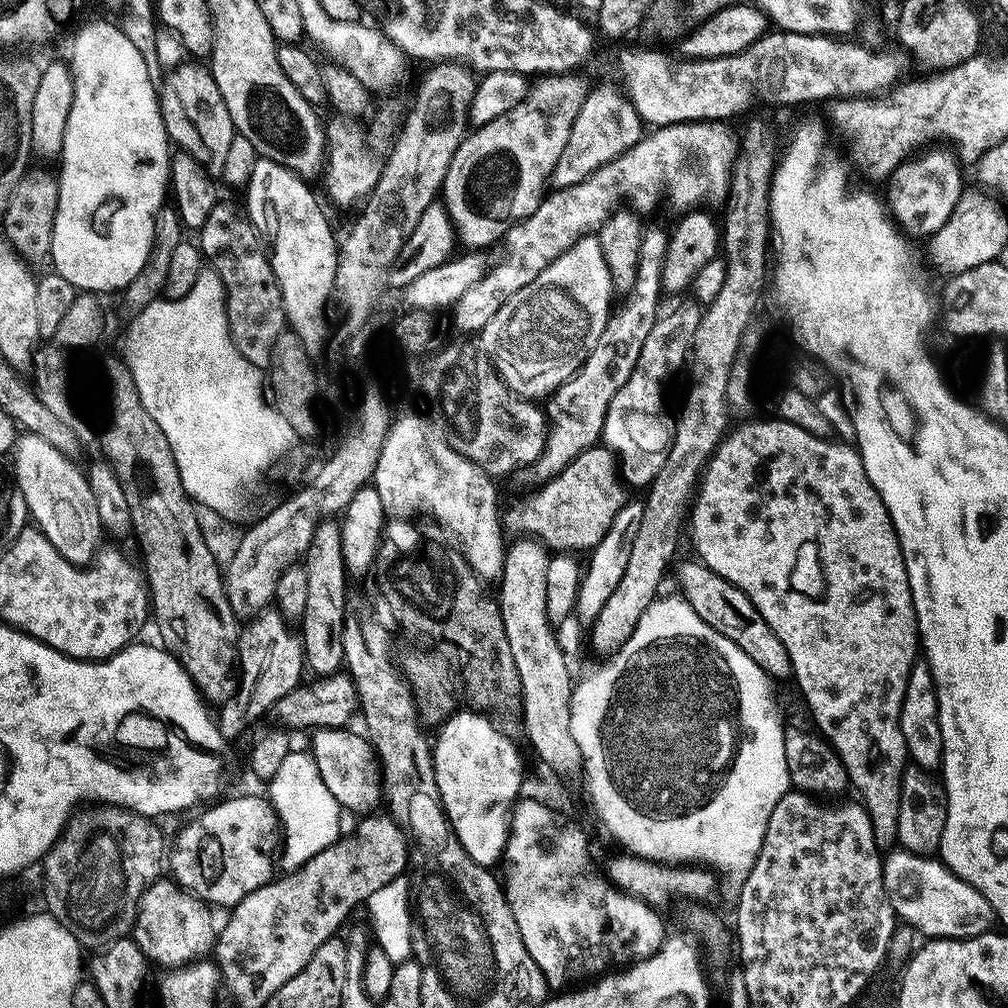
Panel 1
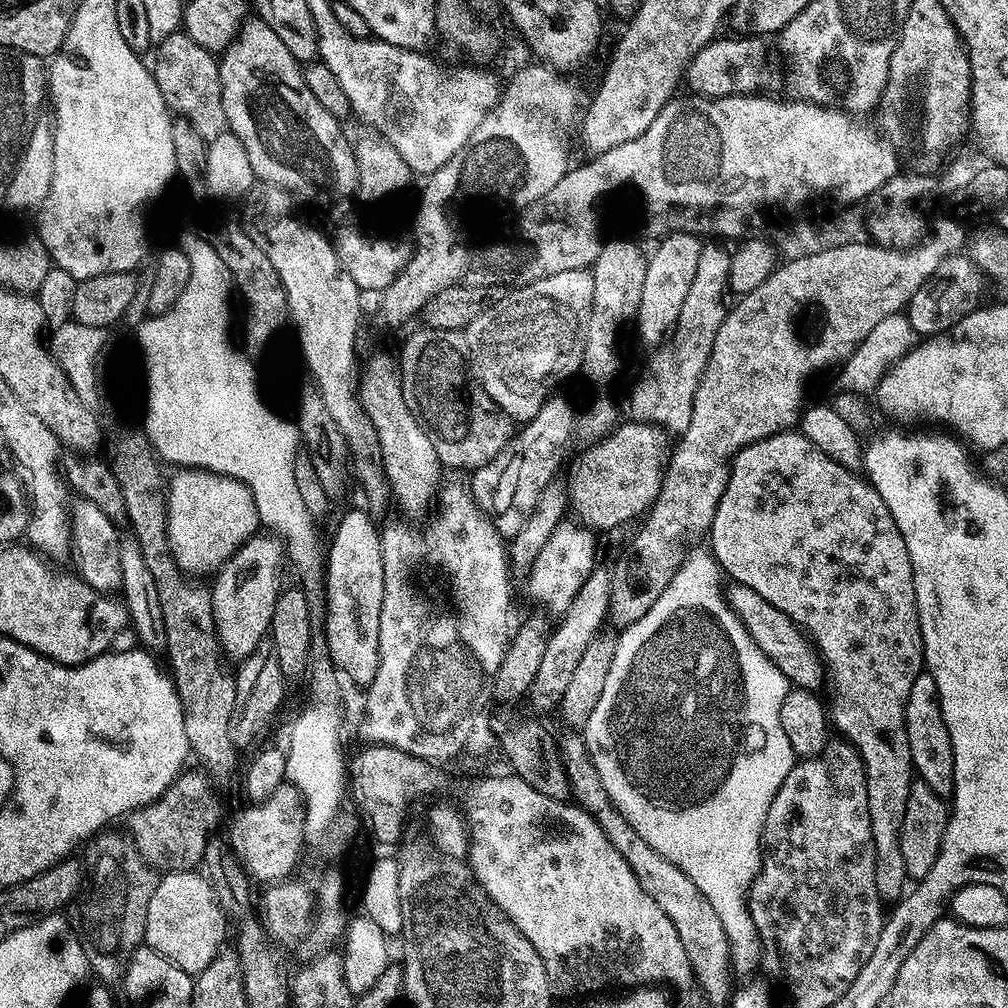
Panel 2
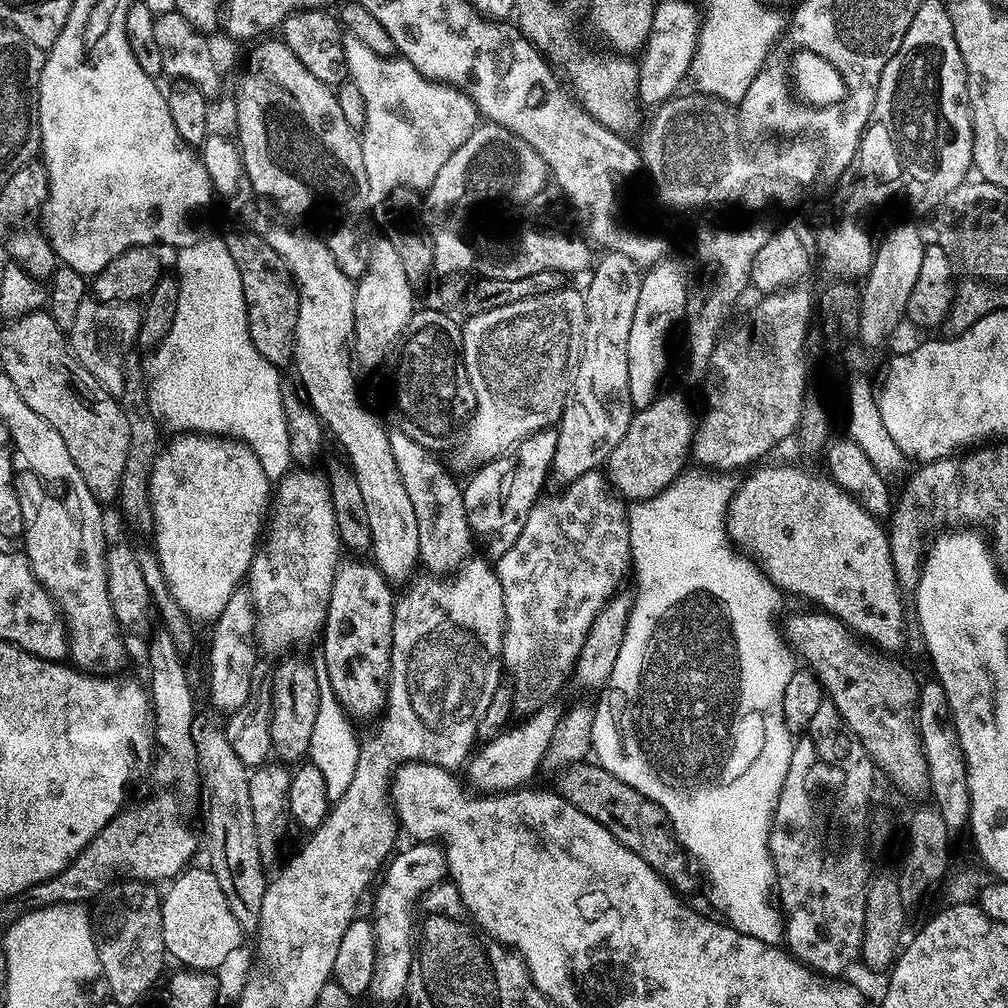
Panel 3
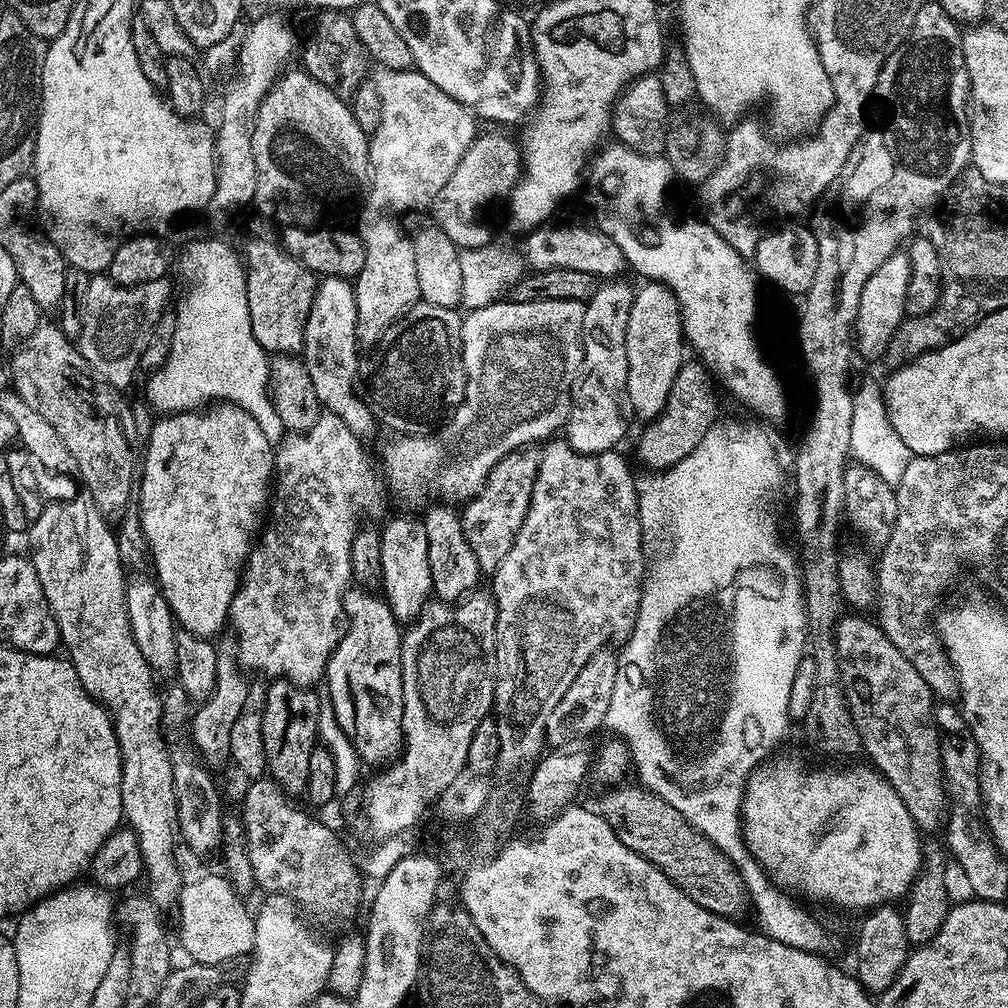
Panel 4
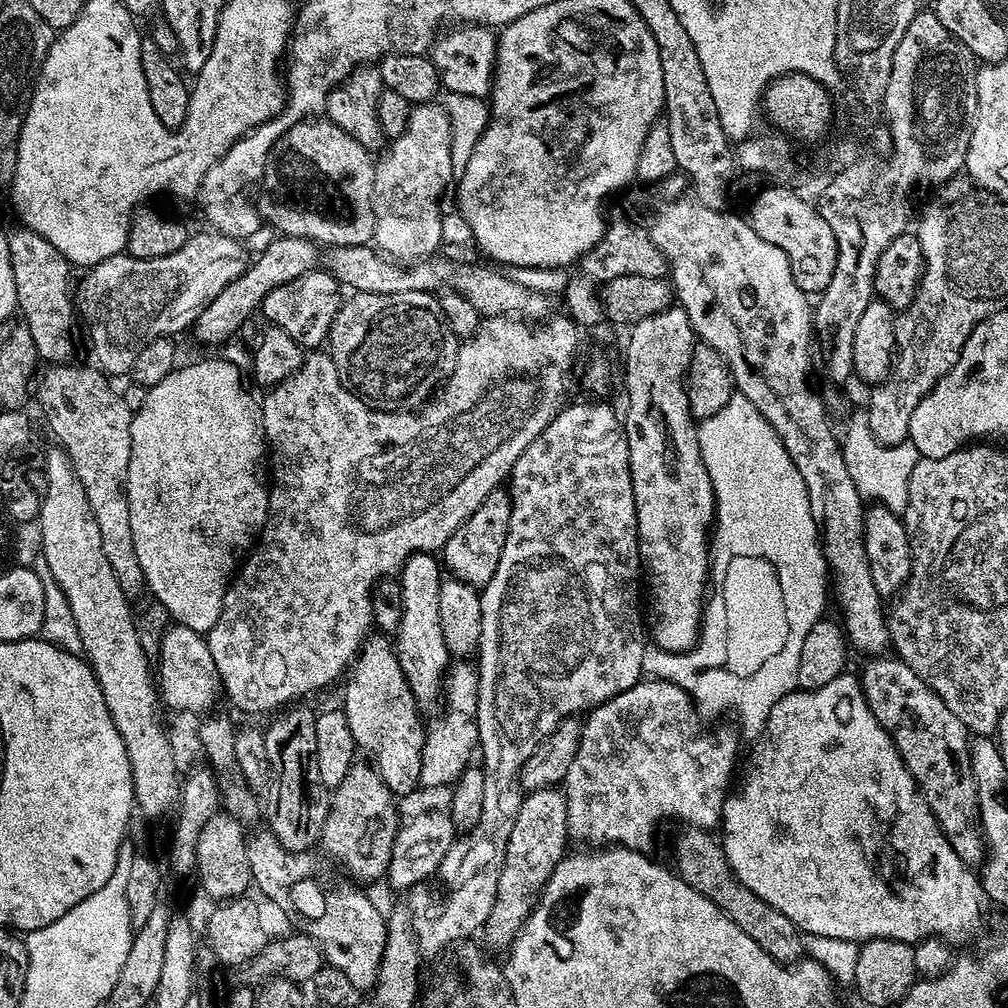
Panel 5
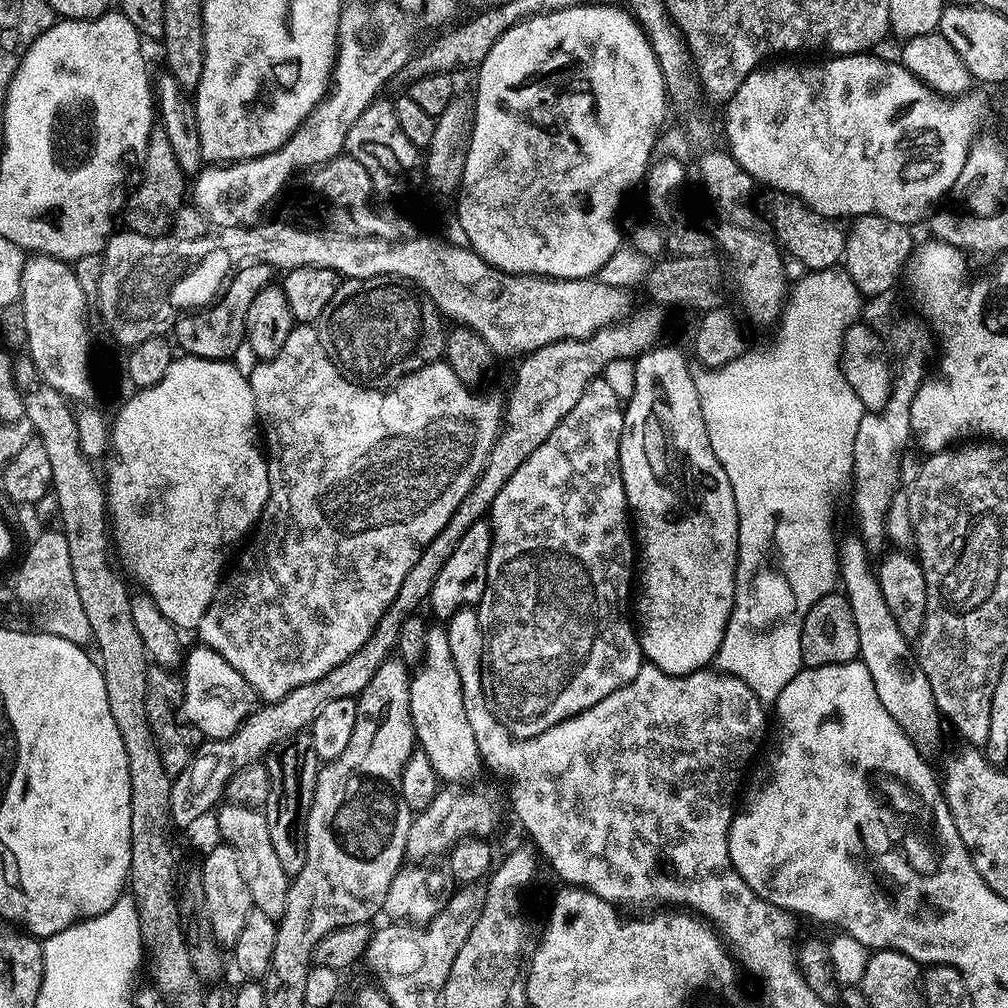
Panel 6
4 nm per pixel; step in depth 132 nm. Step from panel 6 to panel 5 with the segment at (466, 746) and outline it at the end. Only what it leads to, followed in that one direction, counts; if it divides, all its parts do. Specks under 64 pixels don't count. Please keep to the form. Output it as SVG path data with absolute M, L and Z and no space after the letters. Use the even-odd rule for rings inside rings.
M416 552L400 567L398 583L402 594L402 622L394 633L394 649L402 674L415 701L421 705L441 699L450 657L442 638L442 622L438 622L438 590L442 564L433 553Z

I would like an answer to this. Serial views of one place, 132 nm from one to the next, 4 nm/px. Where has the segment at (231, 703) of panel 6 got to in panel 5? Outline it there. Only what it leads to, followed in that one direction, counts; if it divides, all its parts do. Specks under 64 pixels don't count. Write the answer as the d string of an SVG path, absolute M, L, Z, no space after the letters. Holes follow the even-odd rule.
M173 623L161 640L158 657L158 692L176 712L200 712L204 714L221 691L220 675L216 673L214 658L210 658L208 641L201 633L190 630L184 624Z

